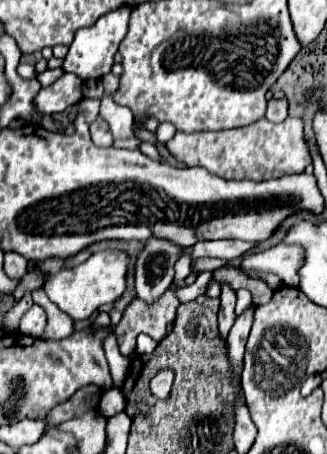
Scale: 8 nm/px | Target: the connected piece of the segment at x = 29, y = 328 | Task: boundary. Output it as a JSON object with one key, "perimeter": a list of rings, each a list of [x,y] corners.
{"perimeter":[[[32,305],[20,319],[20,331],[24,335],[38,337],[44,333],[44,327],[46,327],[46,313],[40,305]]]}

